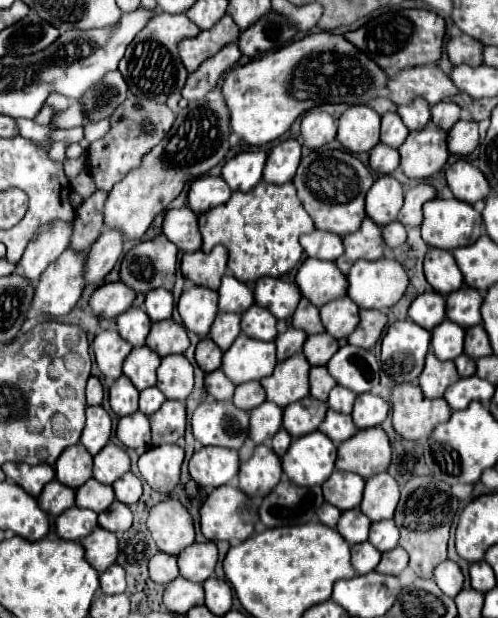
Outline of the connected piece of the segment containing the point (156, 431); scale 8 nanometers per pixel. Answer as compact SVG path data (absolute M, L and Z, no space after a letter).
M165 401L163 407L151 415L151 433L153 445L177 443L185 433L185 403L183 401Z

